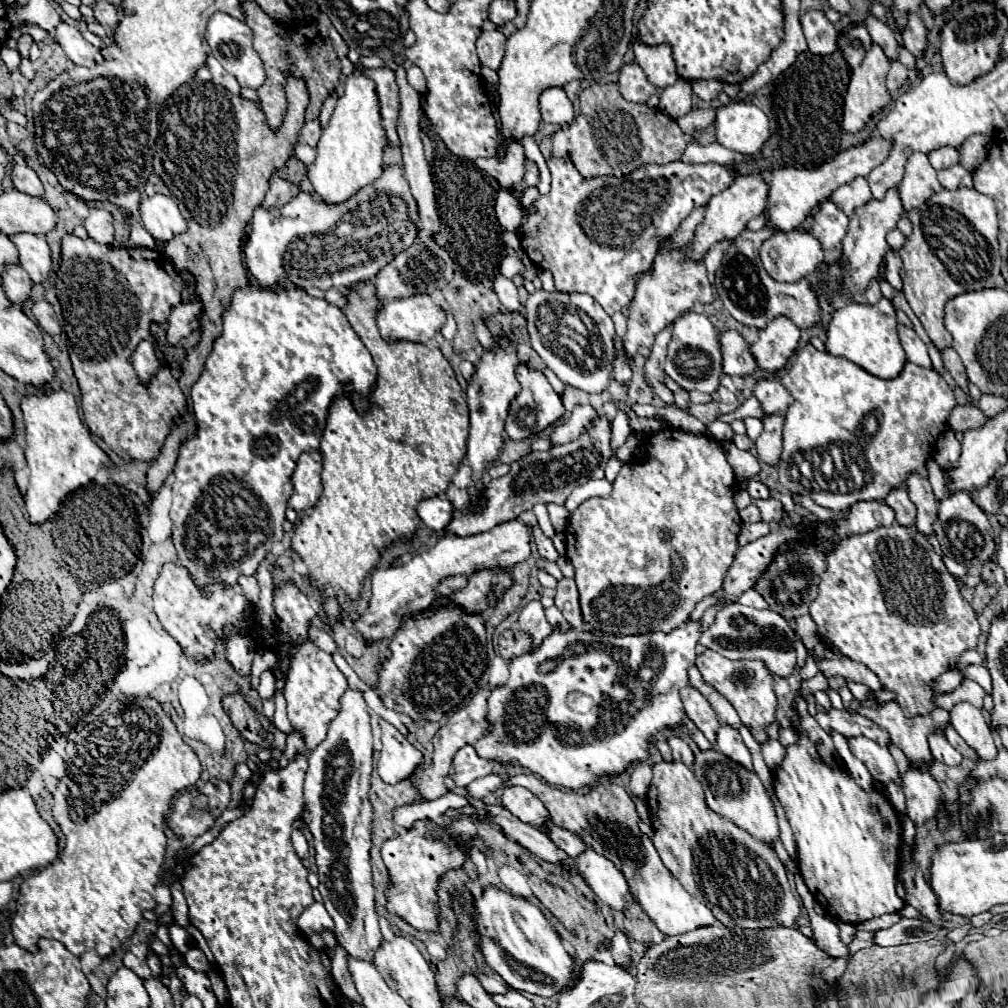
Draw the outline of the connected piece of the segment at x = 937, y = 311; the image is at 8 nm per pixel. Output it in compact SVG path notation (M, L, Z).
M974 188L942 190L920 208L922 224L914 224L914 210L908 212L908 218L912 222L912 234L900 248L904 296L936 350L944 352L952 344L952 336L942 324L946 300L964 292L994 288L1000 278L1000 252L996 238L998 220L994 200Z

